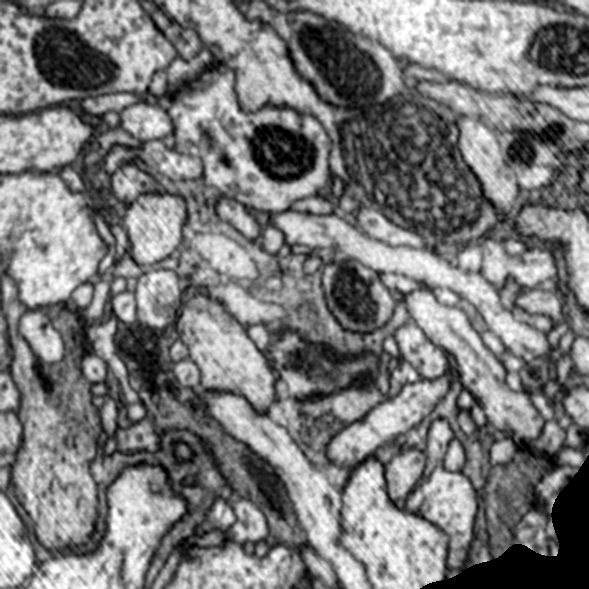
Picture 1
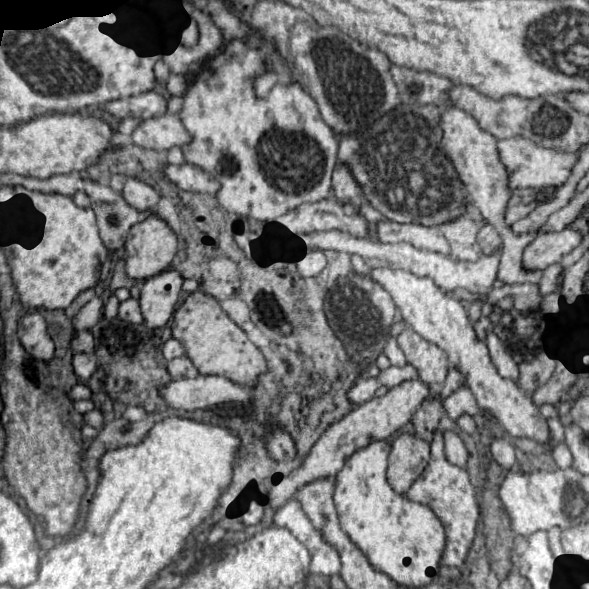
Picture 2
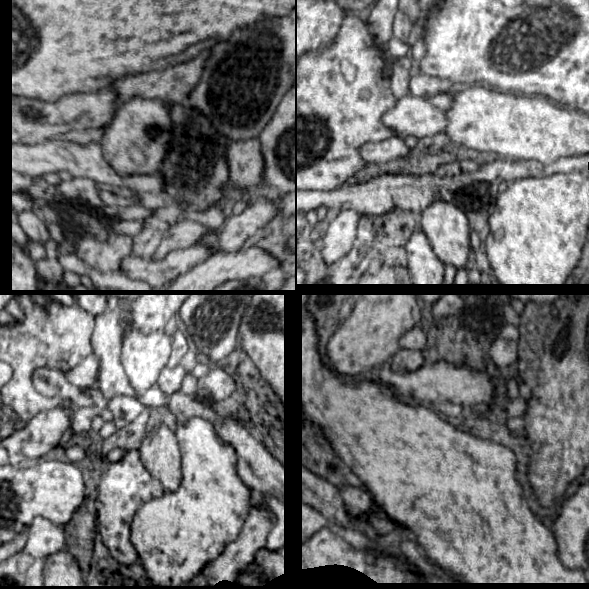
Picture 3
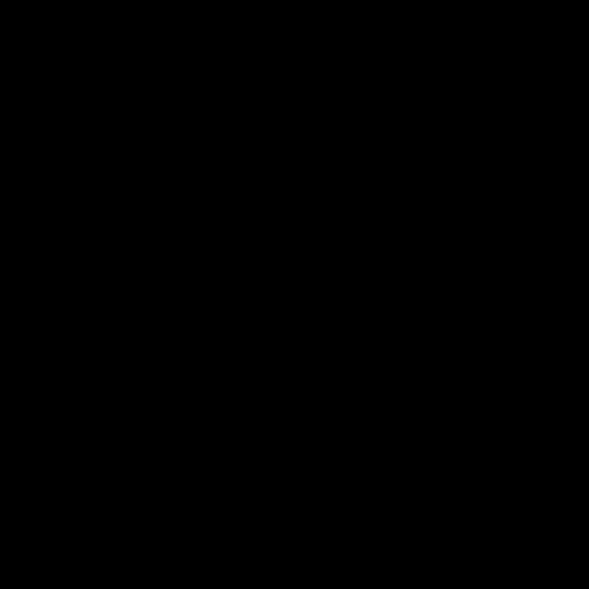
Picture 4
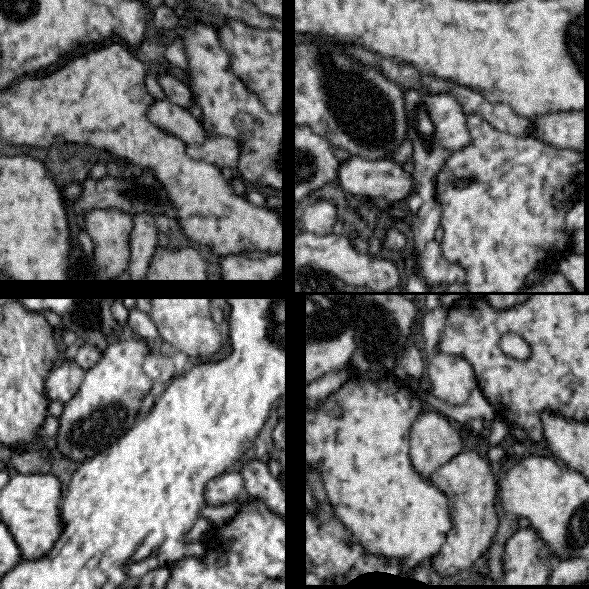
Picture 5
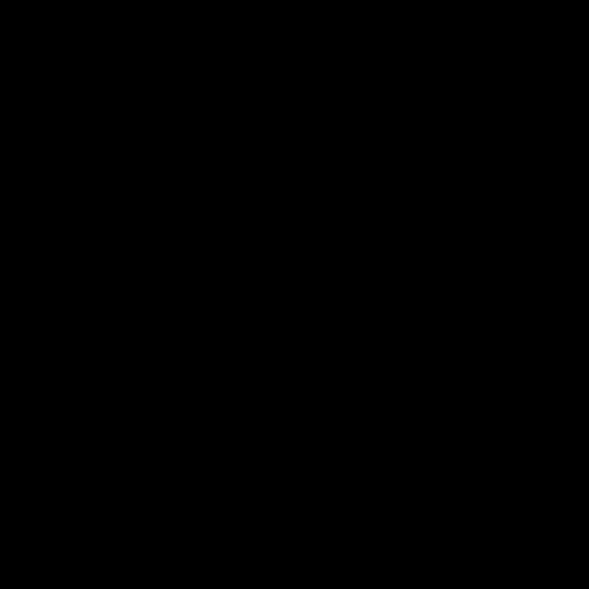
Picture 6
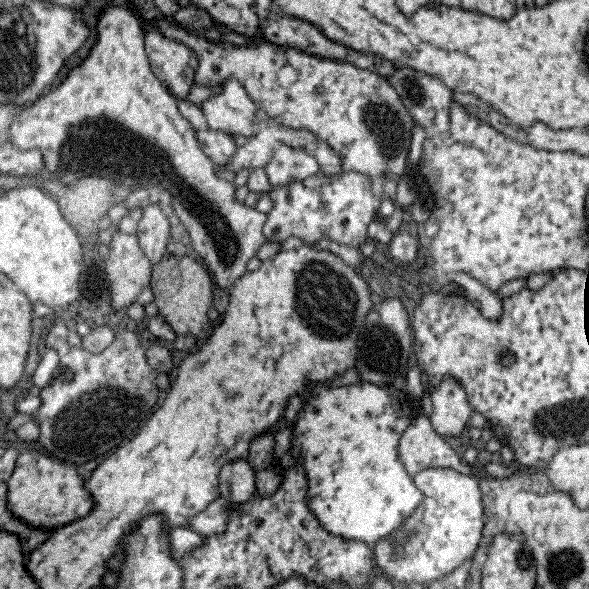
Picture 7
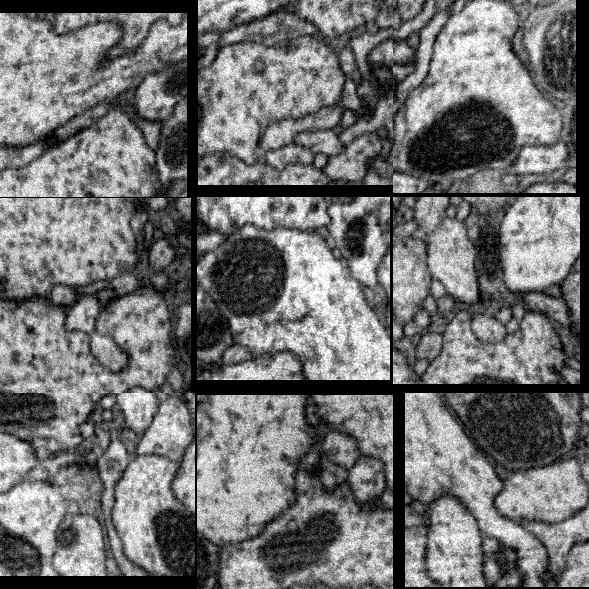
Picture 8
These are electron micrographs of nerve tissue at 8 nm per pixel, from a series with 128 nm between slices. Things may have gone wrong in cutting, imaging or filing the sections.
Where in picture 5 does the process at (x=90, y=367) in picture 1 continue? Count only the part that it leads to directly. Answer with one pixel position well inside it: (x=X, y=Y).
(x=87, y=358)

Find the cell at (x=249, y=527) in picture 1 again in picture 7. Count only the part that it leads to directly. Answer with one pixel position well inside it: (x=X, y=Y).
(x=237, y=483)

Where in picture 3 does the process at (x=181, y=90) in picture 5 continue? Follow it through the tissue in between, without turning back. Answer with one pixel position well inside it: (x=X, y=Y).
(x=421, y=86)

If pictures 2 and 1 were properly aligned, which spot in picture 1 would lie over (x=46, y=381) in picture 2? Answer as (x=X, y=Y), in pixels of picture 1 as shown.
(x=52, y=376)

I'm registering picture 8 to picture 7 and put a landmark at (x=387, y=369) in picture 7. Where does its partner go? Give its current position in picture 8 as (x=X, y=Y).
(x=204, y=349)

